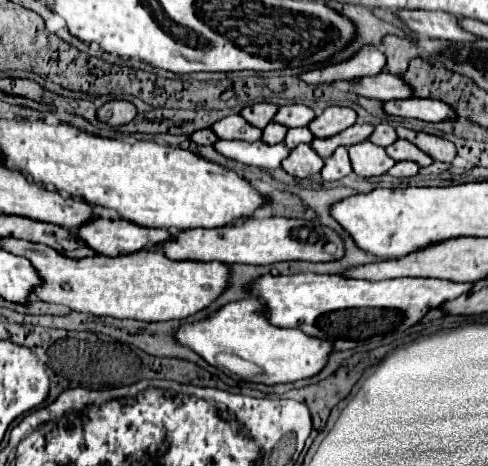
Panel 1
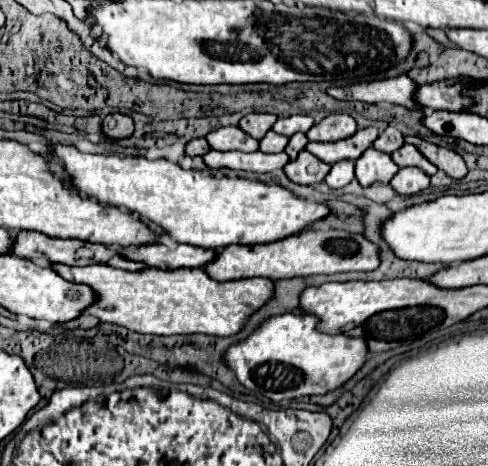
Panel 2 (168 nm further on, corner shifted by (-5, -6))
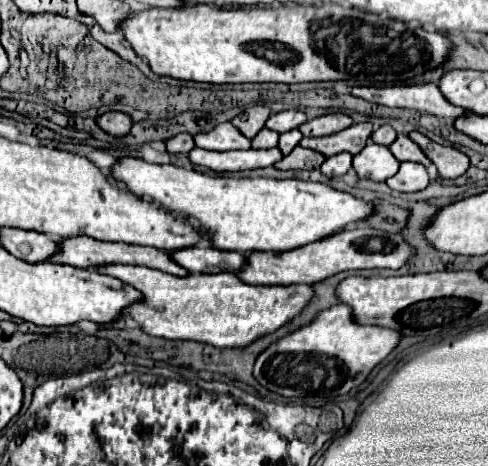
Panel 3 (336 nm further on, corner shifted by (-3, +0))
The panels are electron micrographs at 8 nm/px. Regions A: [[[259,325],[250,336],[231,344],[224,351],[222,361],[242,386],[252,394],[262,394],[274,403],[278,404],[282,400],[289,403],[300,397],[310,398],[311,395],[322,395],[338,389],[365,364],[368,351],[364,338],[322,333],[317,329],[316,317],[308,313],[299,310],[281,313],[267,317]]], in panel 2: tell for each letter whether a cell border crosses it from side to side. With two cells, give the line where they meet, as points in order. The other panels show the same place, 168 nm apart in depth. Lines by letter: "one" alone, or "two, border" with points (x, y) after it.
A: one

